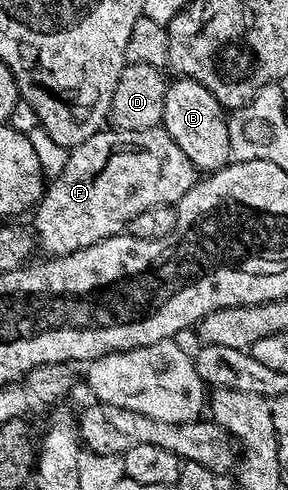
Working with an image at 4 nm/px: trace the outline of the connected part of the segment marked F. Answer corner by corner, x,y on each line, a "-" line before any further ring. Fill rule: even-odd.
163,126
147,130
118,128
96,132
87,138
87,142
69,149
63,170
48,181
41,199
32,209
31,231
36,247
40,251
42,248
44,255
52,258
95,246
95,242
103,242
112,236
120,236
128,229
135,214
143,214
143,210
151,210
151,206
160,204
177,205
198,179
199,169
191,162
191,158
187,158
187,154
183,154
183,150
179,150
175,138
171,138

